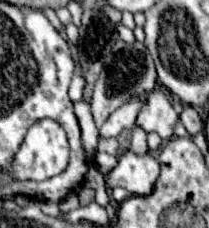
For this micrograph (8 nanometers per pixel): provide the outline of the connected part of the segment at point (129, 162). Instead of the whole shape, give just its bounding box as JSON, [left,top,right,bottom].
[104,150,160,196]

